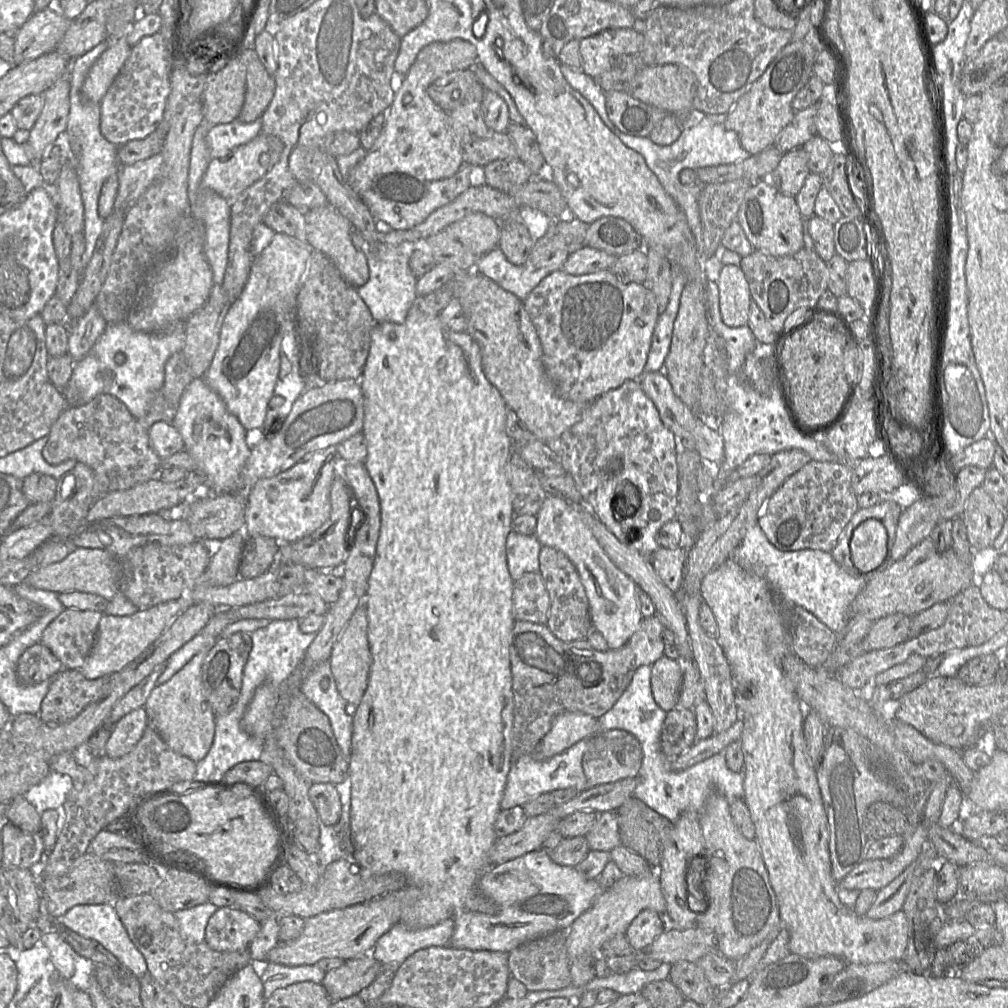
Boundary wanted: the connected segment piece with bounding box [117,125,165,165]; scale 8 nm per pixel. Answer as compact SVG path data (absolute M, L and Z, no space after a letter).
M160 125L148 137L132 140L117 146L117 157L120 165L132 165L161 153L165 140L165 131Z

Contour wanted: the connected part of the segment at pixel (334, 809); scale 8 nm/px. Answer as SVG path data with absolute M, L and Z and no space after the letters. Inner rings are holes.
M314 783L308 794L321 824L333 825L339 820L342 807L339 792L334 784Z

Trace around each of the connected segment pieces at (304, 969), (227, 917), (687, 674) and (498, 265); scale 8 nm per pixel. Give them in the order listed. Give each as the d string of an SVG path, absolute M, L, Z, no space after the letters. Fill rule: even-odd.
M266 962L260 965L260 979L263 984L264 999L268 999L275 990L289 985L311 981L321 984L326 972L316 964L285 966Z
M237 907L218 908L208 920L205 943L220 952L248 949L260 928L260 922Z
M679 657L677 661L681 664L683 673L677 707L694 709L705 700L705 690L699 670L693 658L681 659Z
M499 246L480 256L474 271L496 282L504 290L524 301L550 271L529 263L517 266L508 261Z

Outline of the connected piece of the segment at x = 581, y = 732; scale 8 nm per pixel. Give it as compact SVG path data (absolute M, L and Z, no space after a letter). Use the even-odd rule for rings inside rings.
M564 712L555 717L551 729L545 734L532 753L537 760L545 760L559 754L598 732L598 721L588 714Z

